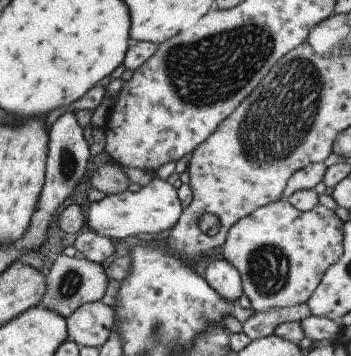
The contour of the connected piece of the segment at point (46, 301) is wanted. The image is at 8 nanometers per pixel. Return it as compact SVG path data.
M65 255L56 257L45 277L45 290L41 304L66 319L73 310L82 304L99 301L107 284L107 277L100 263L91 262L85 257L74 258Z

